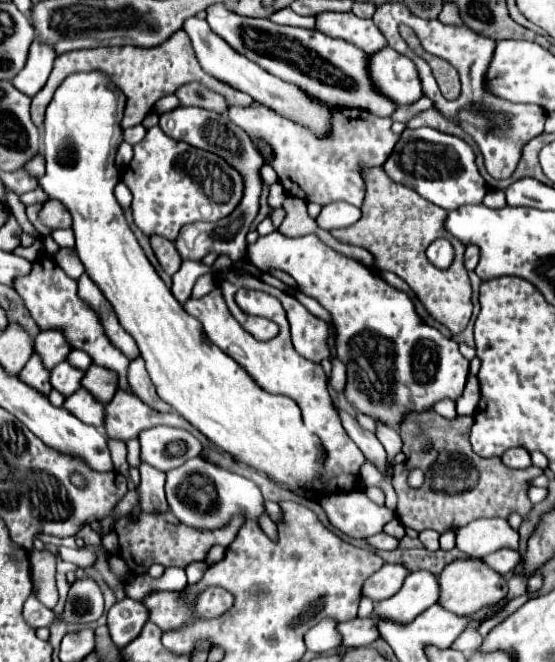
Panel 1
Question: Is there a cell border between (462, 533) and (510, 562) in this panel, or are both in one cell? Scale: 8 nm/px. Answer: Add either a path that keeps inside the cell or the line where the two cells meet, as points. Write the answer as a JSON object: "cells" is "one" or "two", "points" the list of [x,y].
{"cells":"two","points":[[482,559],[485,556],[488,556],[489,554],[494,554],[496,551],[502,549],[511,549],[514,551],[518,551]]}

